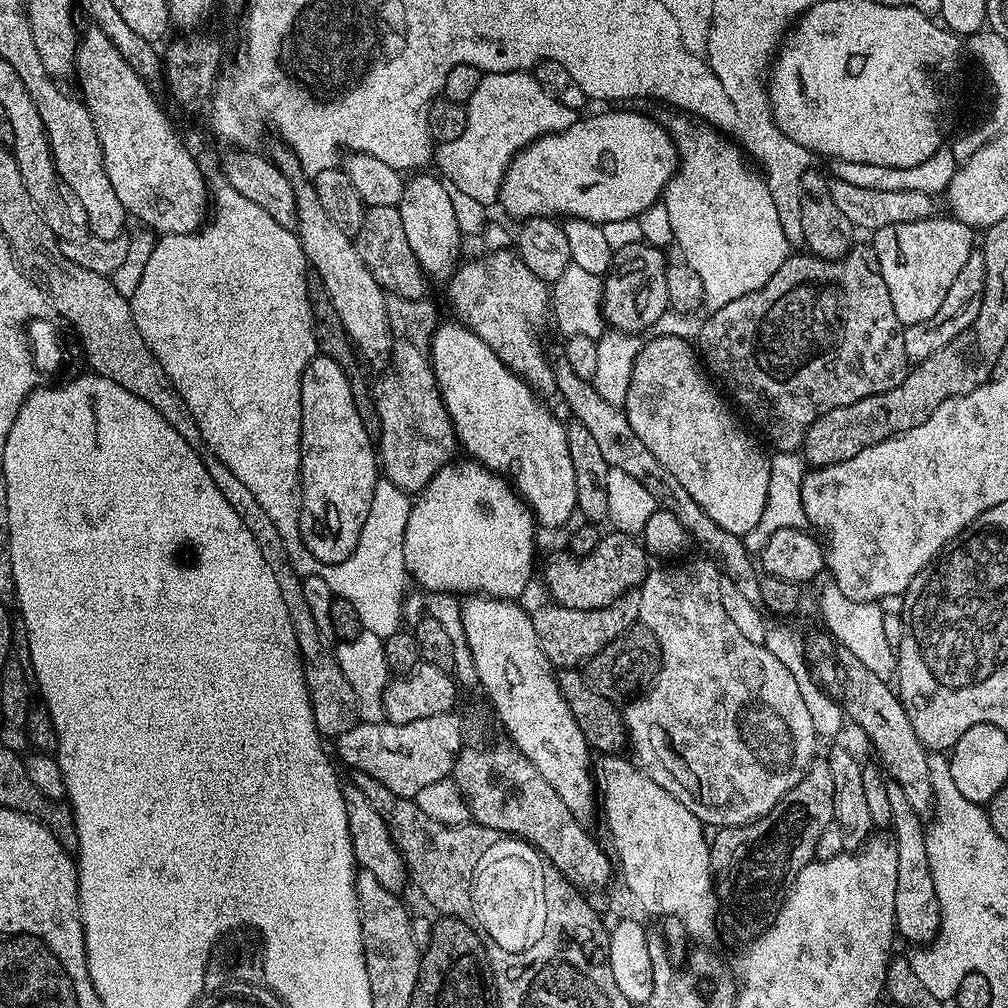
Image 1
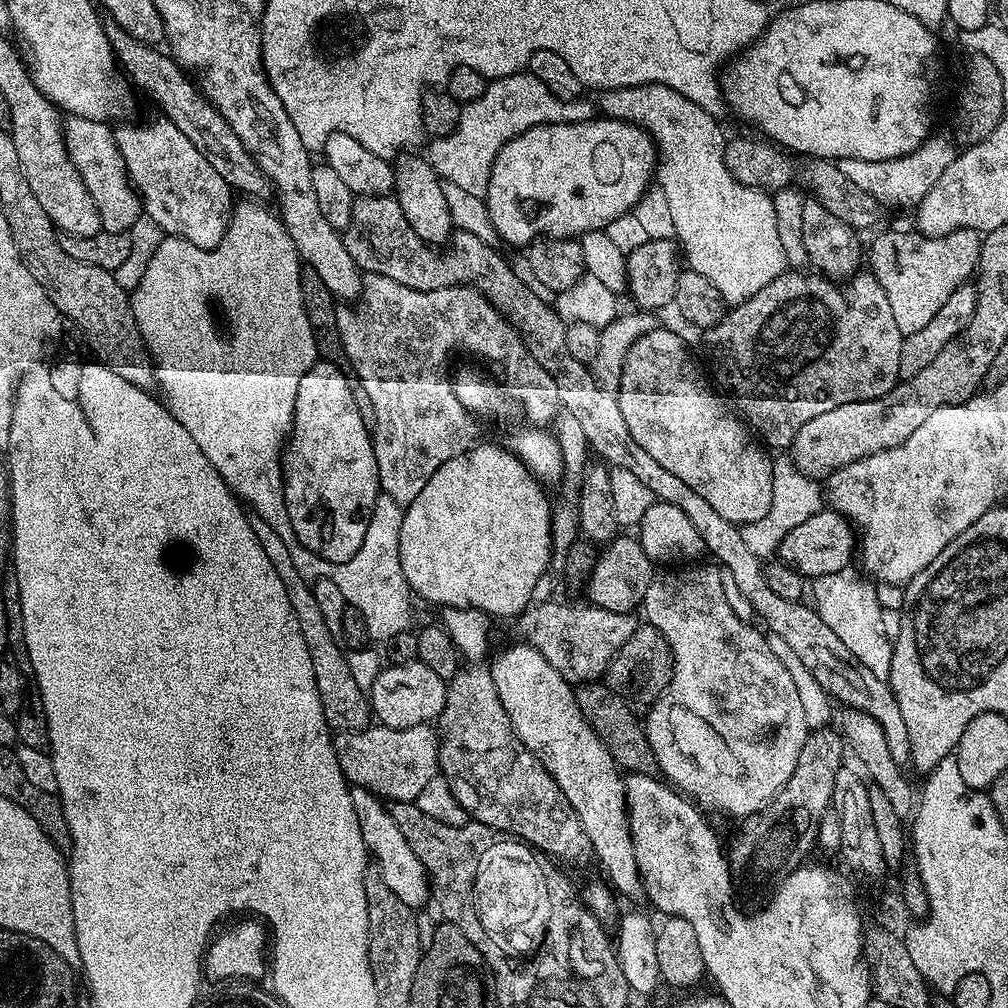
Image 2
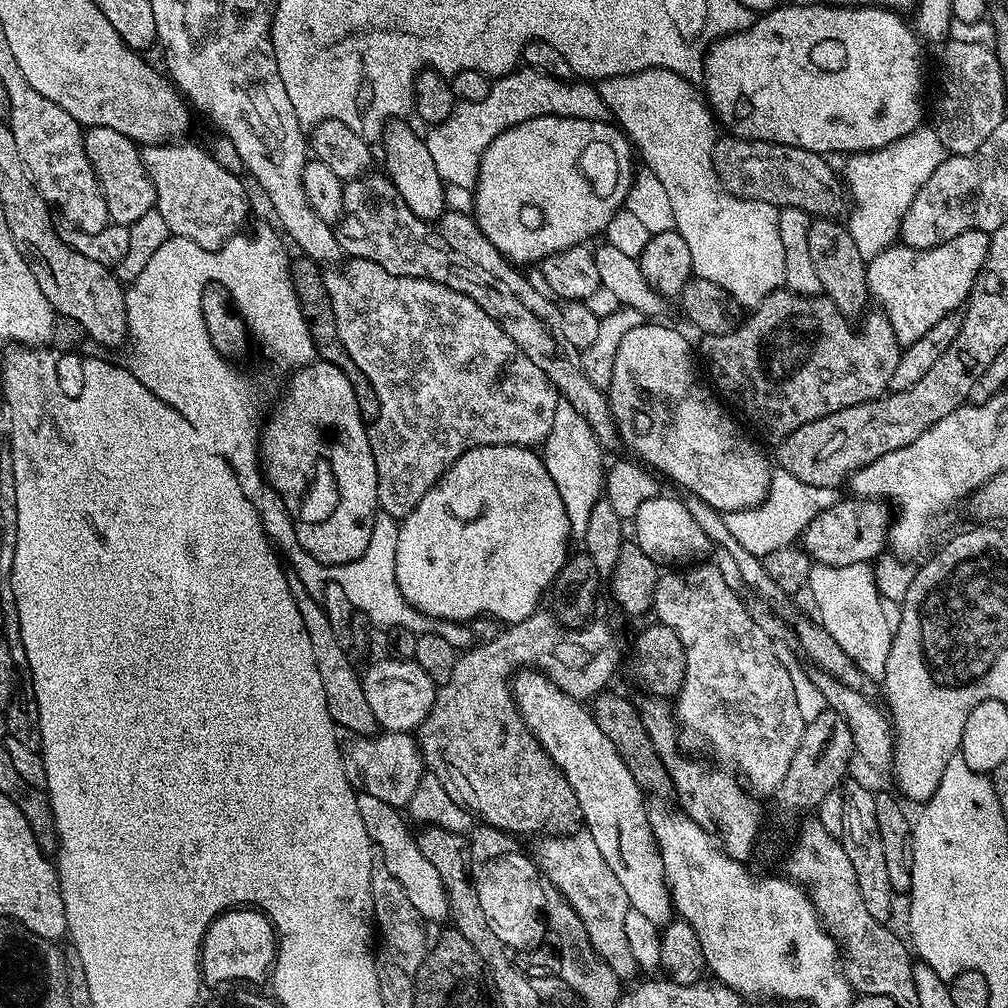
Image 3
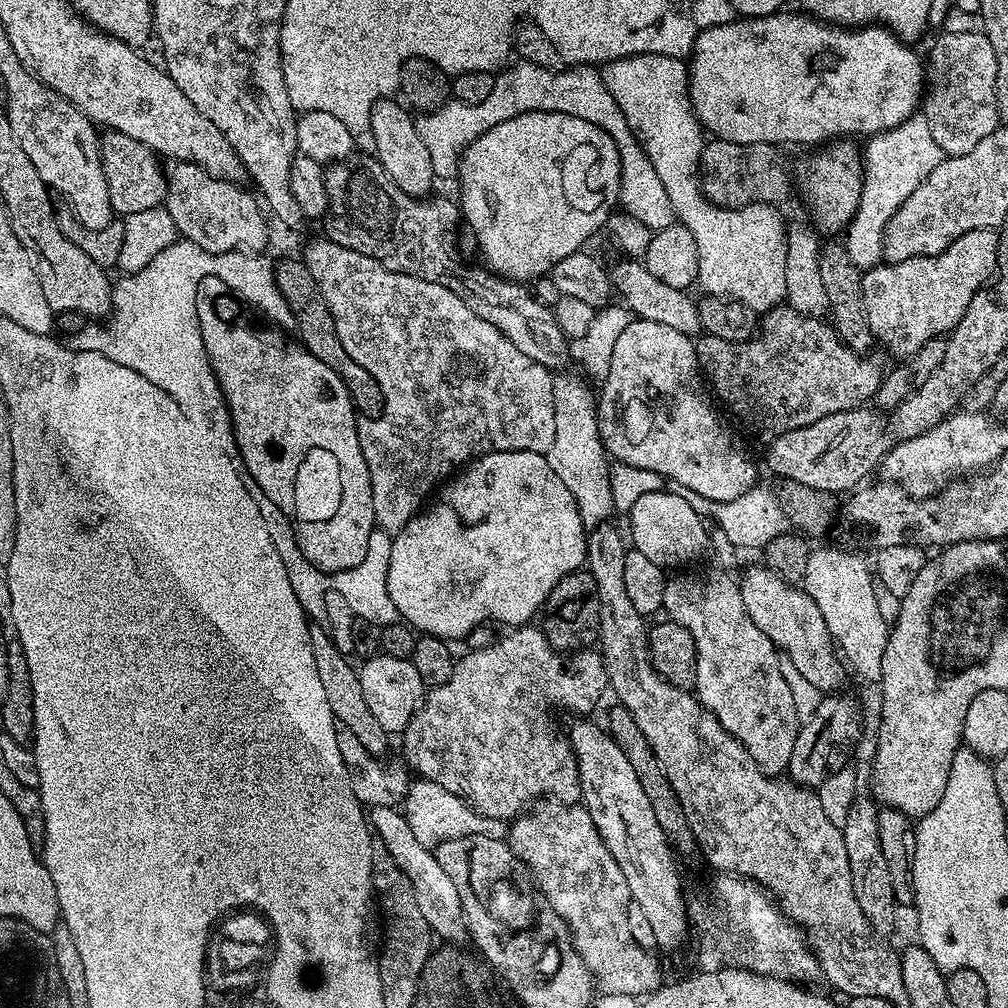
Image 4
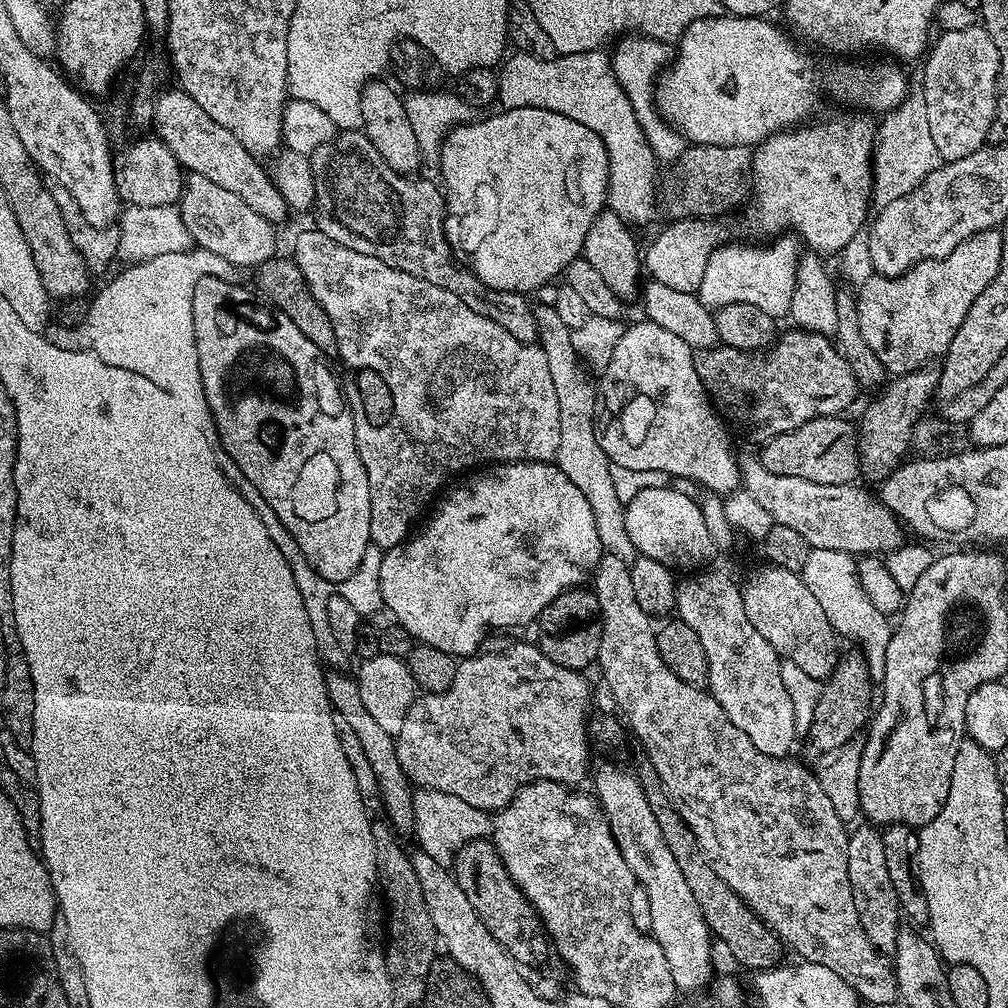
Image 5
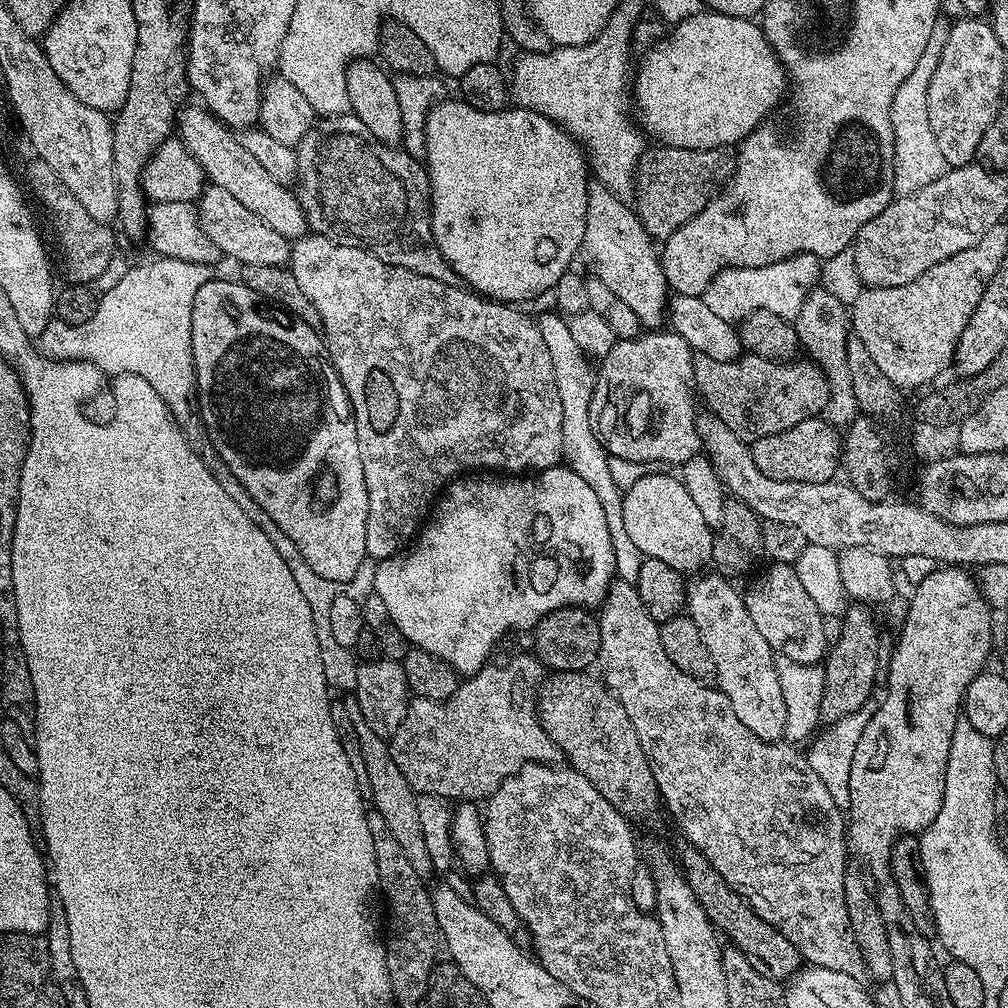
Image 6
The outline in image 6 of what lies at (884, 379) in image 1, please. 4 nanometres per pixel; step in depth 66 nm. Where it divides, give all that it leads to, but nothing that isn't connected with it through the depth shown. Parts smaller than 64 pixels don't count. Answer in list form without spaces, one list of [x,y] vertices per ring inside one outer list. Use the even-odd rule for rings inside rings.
[[[697,352],[692,357],[692,382],[699,399],[708,403],[707,411],[722,418],[722,422],[726,422],[726,426],[730,426],[738,438],[751,442],[770,434],[782,434],[782,430],[790,430],[790,426],[798,426],[798,422],[819,417],[827,409],[828,380],[823,370],[811,359],[800,359],[781,362],[744,354],[739,360],[718,362],[718,358],[706,358],[706,354]]]

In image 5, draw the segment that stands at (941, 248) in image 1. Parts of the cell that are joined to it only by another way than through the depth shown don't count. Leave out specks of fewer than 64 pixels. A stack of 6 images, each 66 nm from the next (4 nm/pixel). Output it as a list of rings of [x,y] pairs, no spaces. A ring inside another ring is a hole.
[[[991,228],[966,238],[966,242],[954,246],[954,250],[942,258],[918,262],[901,276],[873,274],[861,285],[855,293],[858,326],[862,326],[862,338],[866,338],[866,346],[878,354],[878,362],[882,362],[885,373],[893,377],[903,376],[943,357],[950,342],[954,342],[954,334],[958,334],[958,326],[962,326],[962,318],[966,318],[970,306],[974,306],[974,298],[994,282],[994,274],[998,274],[1001,262],[1002,234],[999,228]]]

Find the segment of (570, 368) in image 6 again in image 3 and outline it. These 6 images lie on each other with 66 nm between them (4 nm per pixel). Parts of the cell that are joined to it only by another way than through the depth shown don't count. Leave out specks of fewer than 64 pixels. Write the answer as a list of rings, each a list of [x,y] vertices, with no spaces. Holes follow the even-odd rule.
[[[561,398],[558,410],[554,410],[554,426],[550,426],[550,434],[544,439],[542,455],[546,470],[550,470],[550,478],[554,478],[554,486],[558,486],[562,506],[566,508],[569,533],[583,534],[590,522],[590,513],[604,496],[606,452],[594,430],[590,430],[590,422],[586,422],[586,418],[582,418],[568,400]]]

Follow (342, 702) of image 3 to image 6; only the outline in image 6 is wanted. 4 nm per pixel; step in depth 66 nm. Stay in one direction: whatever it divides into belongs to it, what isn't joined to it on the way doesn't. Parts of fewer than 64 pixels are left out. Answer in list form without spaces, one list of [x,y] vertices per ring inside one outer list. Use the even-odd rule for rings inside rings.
[[[354,698],[344,700],[346,712],[349,714],[350,722],[353,723],[354,732],[357,734],[359,749],[362,752],[363,763],[366,766],[366,778],[370,778],[370,790],[367,795],[370,797],[371,807],[382,818],[386,818],[386,826],[394,834],[398,846],[402,846],[402,854],[418,874],[425,878],[433,875],[434,869],[430,860],[430,854],[426,852],[426,842],[422,838],[422,822],[418,822],[418,806],[416,805],[418,794],[406,782],[402,770],[398,770],[398,762],[394,762],[391,743],[385,737],[374,734],[370,722],[362,718],[362,710]]]

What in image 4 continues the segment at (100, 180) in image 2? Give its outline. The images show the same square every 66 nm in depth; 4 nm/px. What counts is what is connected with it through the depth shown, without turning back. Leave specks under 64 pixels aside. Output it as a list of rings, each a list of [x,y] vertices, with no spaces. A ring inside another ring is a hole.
[[[105,131],[100,136],[100,161],[106,174],[106,190],[110,190],[110,206],[117,217],[125,218],[135,211],[150,210],[151,207],[163,205],[164,196],[168,193],[166,172],[163,167],[160,169],[161,161],[156,153],[142,146],[142,142],[134,142],[134,138],[126,138],[126,134],[121,132]]]

